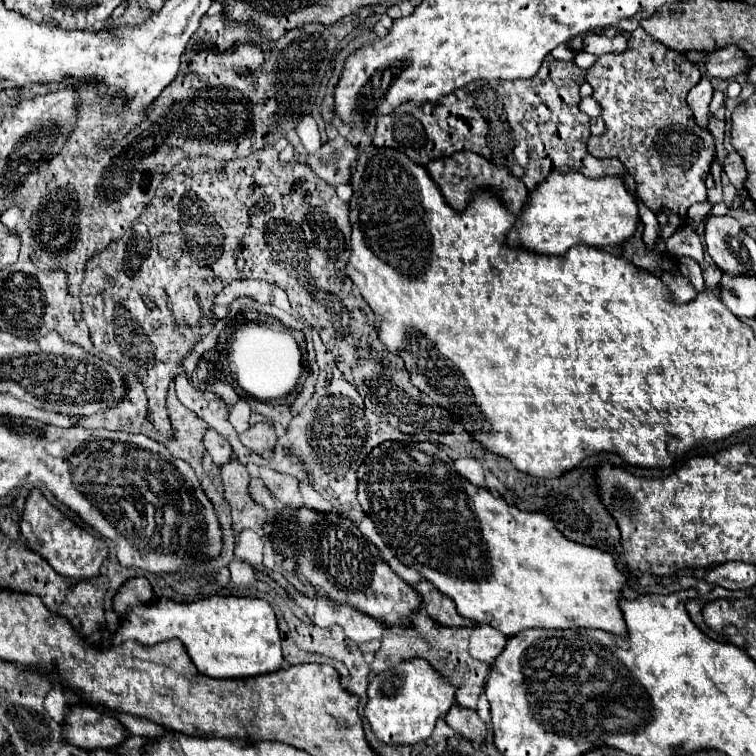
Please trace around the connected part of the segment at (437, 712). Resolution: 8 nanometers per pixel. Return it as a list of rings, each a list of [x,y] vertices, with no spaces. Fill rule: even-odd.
[[[410,659],[402,665],[374,675],[368,683],[368,705],[364,717],[372,733],[386,745],[414,745],[428,739],[434,731],[438,717],[444,717],[454,703],[454,691],[424,659]]]

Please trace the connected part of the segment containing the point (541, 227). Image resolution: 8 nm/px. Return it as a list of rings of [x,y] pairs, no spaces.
[[[550,173],[548,179],[530,193],[530,201],[516,221],[518,225],[508,233],[508,243],[524,247],[542,255],[562,255],[574,245],[616,247],[630,239],[638,225],[638,197],[632,193],[622,177],[590,179],[582,173]]]

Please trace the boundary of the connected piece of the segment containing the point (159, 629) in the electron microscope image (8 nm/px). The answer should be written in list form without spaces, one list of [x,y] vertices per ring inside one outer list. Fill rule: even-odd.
[[[206,597],[194,603],[176,603],[170,599],[160,599],[158,603],[144,605],[130,613],[128,621],[120,625],[118,633],[110,635],[104,631],[104,645],[110,643],[122,643],[126,639],[134,639],[134,635],[140,635],[140,645],[154,645],[168,639],[180,639],[192,663],[198,667],[200,673],[210,677],[254,677],[262,673],[274,673],[282,669],[282,651],[280,651],[280,635],[276,625],[276,615],[272,607],[264,599],[244,599],[244,597]]]

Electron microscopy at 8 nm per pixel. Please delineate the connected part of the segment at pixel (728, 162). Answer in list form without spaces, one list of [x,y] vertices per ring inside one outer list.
[[[730,151],[730,153],[726,155],[726,159],[724,159],[724,171],[726,171],[730,183],[732,183],[738,191],[742,191],[742,193],[748,197],[748,193],[746,193],[746,189],[744,189],[746,169],[744,169],[742,157],[740,157],[736,151]]]

